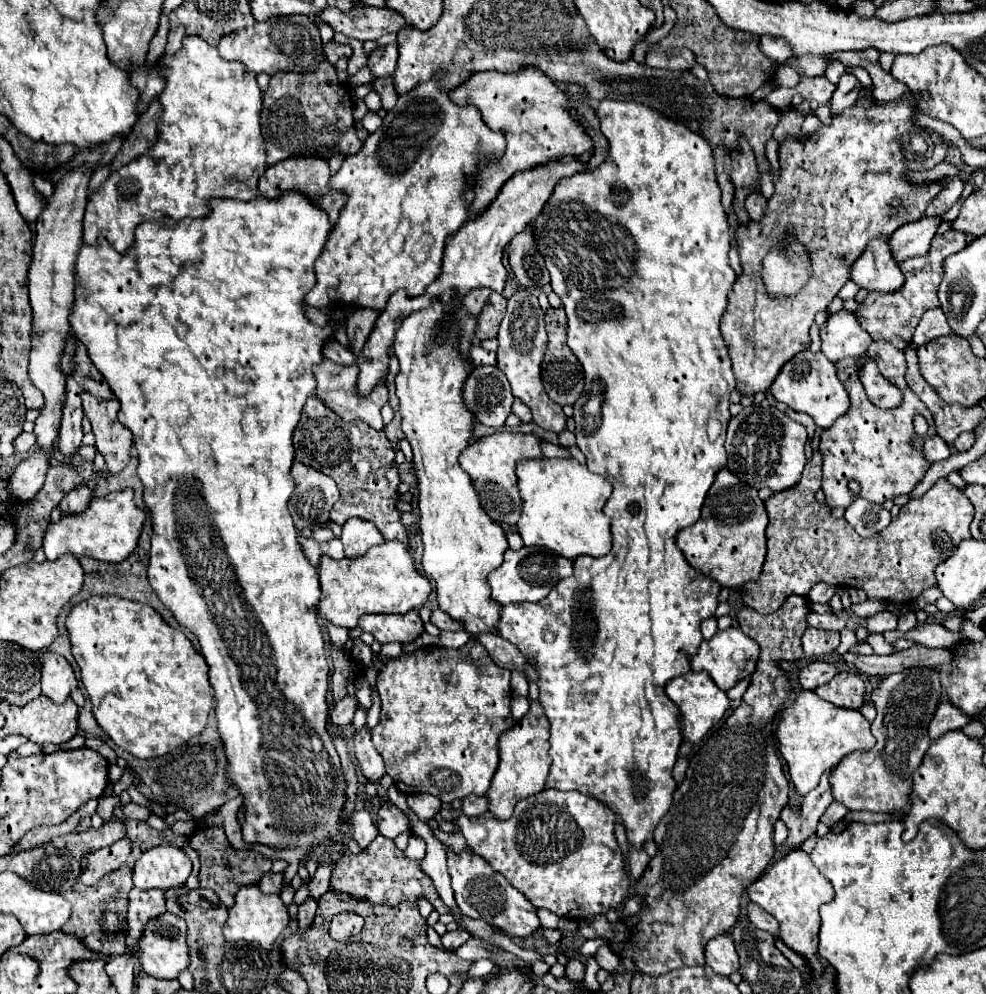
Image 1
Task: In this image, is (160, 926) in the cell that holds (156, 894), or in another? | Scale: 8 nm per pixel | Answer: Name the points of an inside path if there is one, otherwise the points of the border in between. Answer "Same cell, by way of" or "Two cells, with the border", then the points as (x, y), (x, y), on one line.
Two cells, with the border (132, 952), (135, 950), (136, 944), (138, 944), (139, 937), (143, 936), (146, 924), (151, 919), (159, 917), (159, 915), (166, 912)

